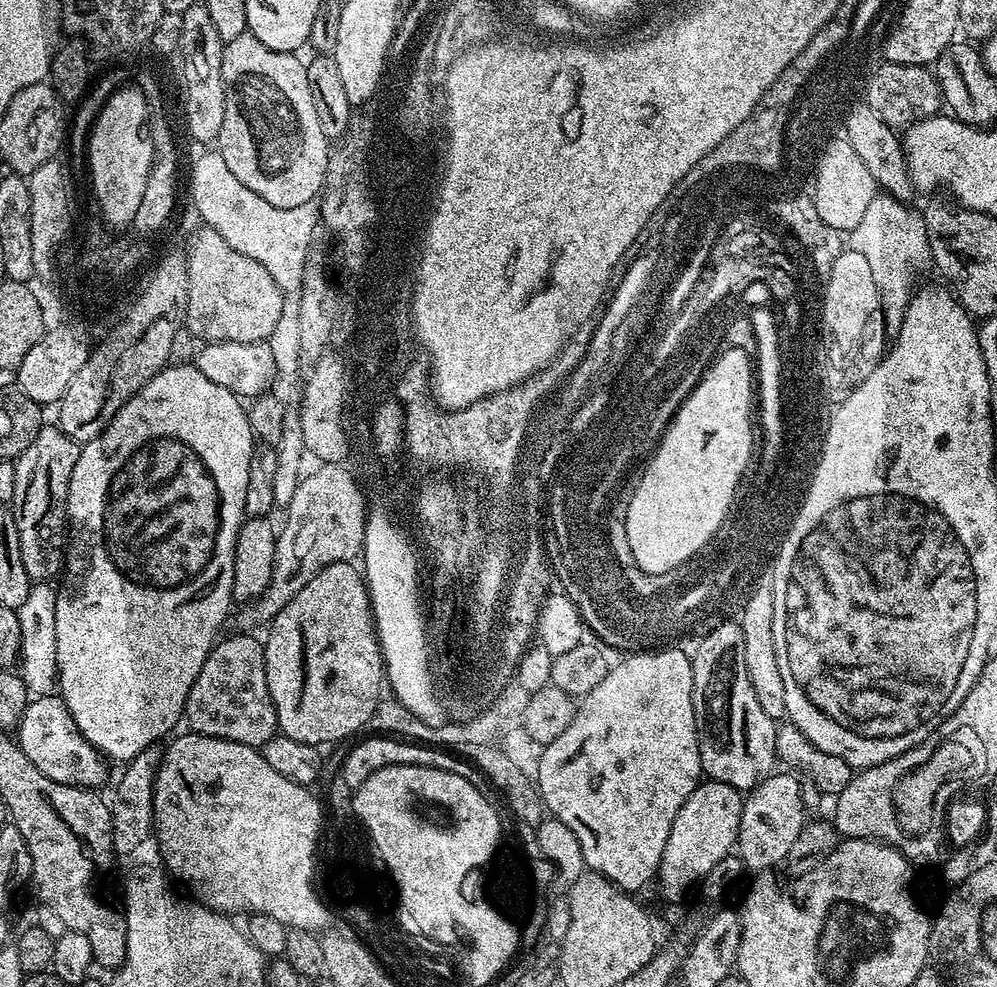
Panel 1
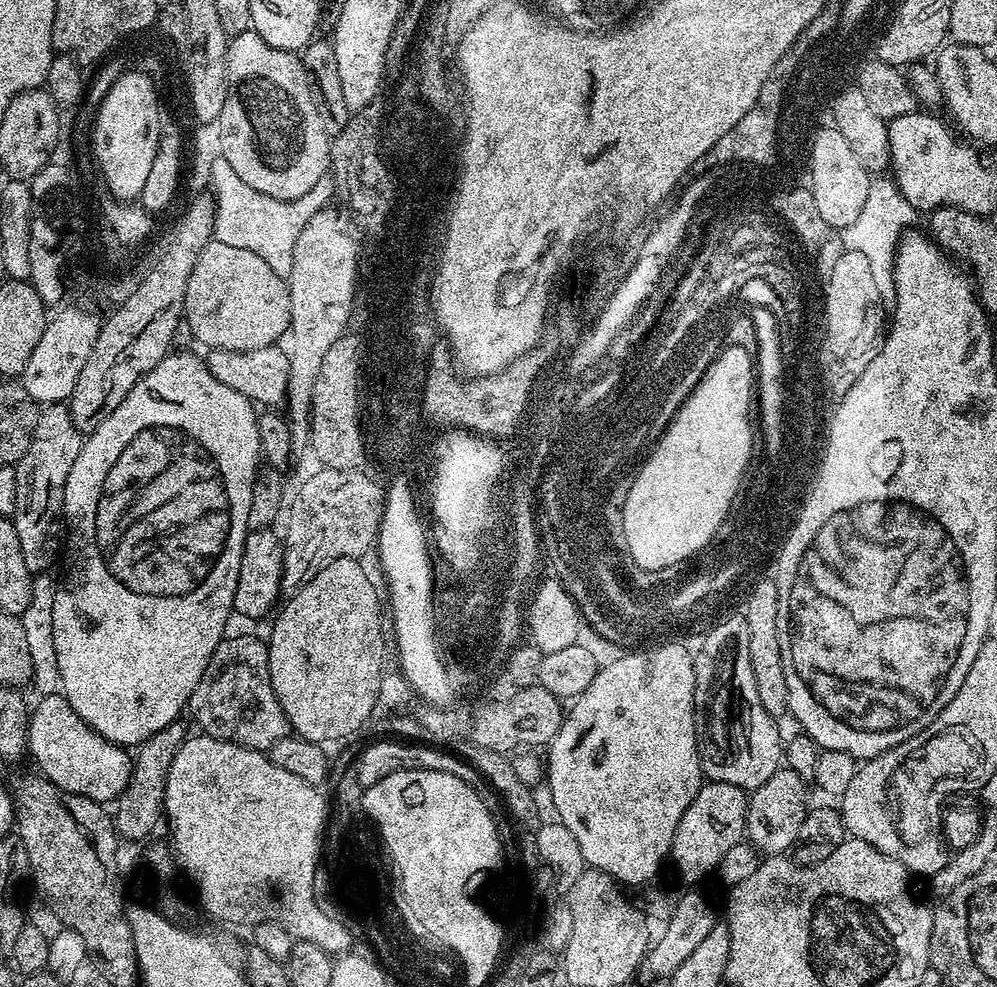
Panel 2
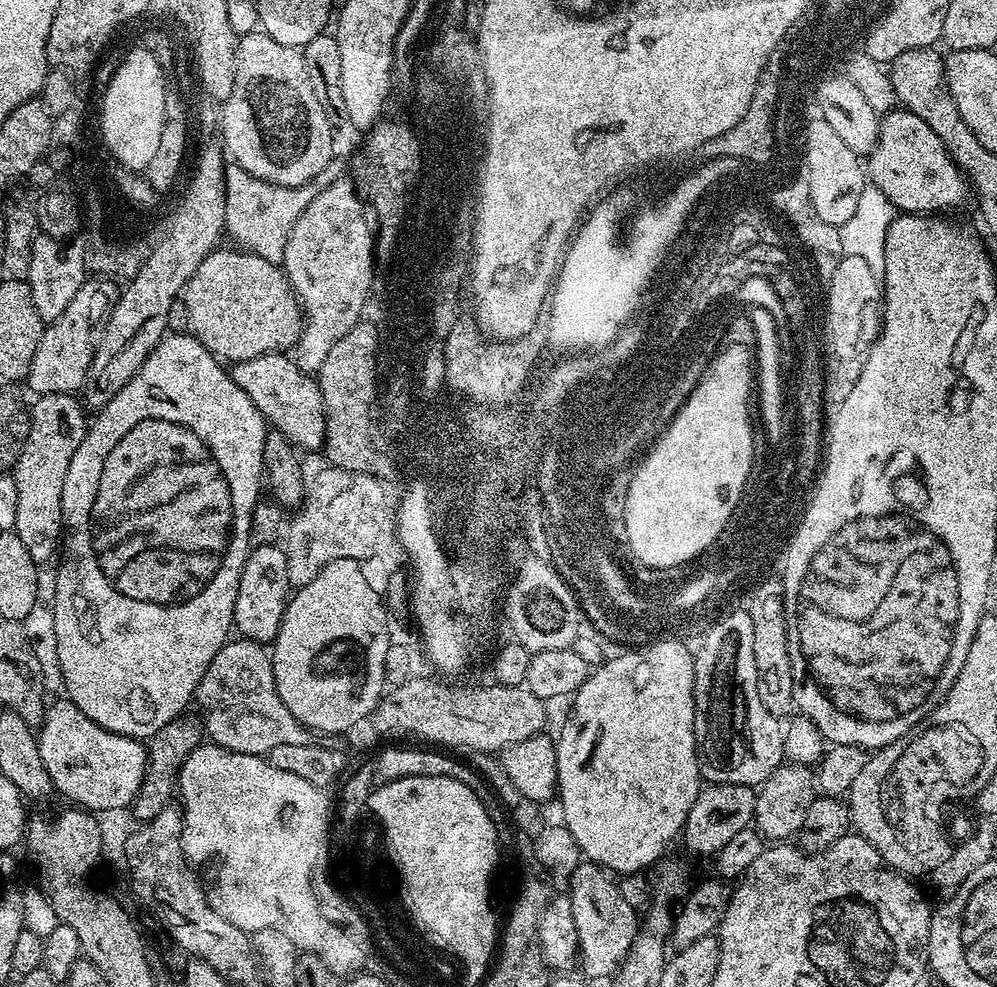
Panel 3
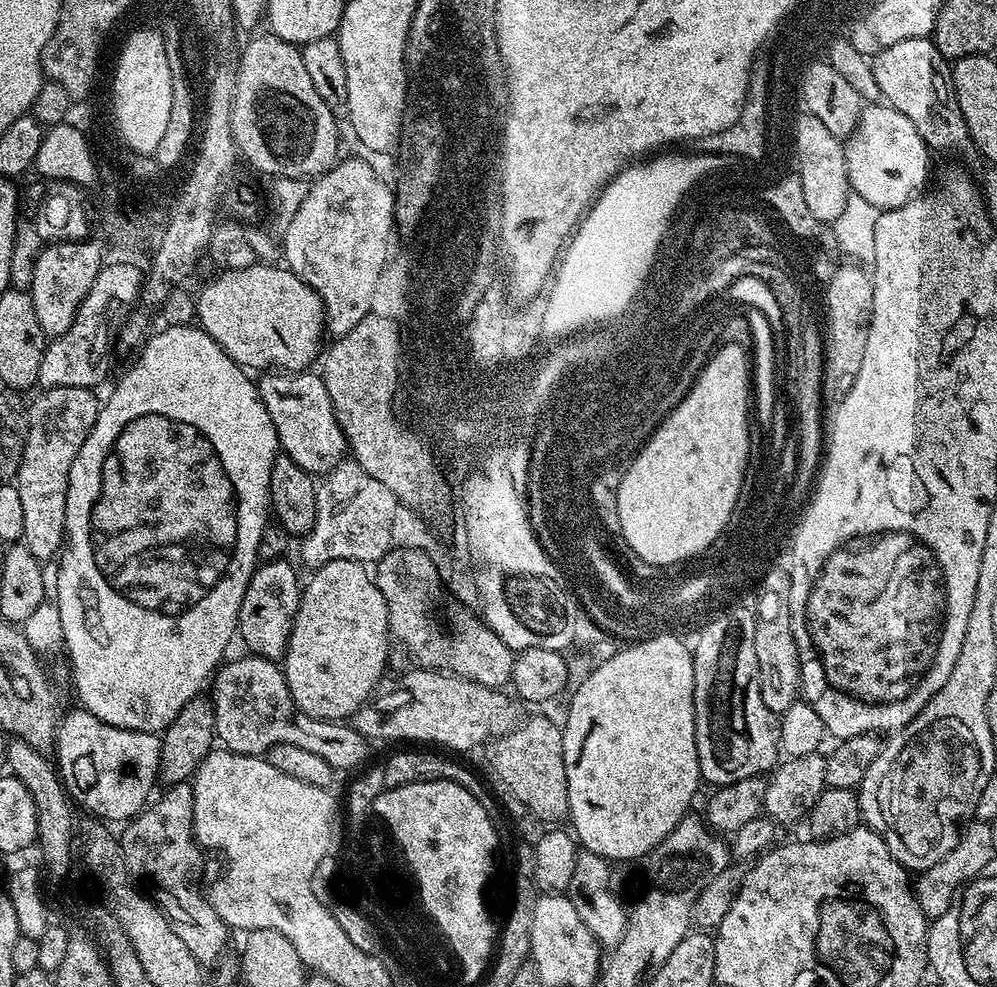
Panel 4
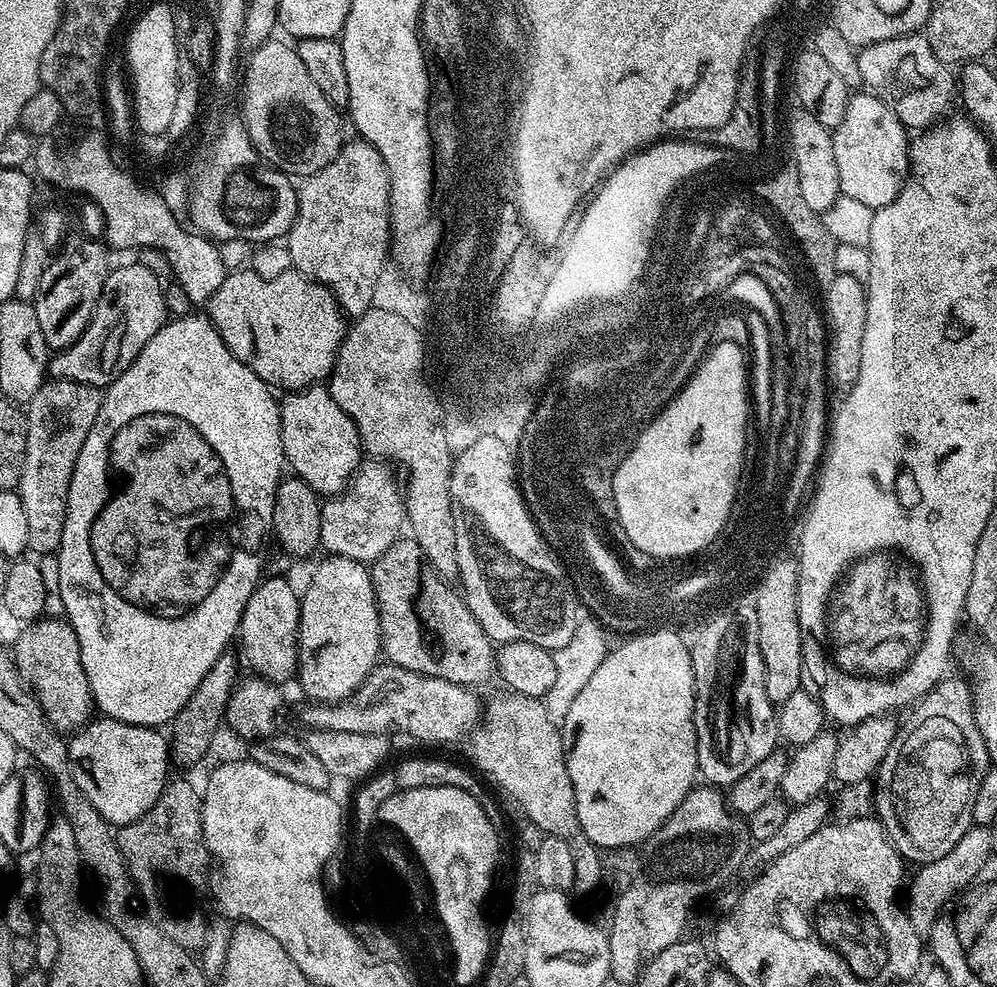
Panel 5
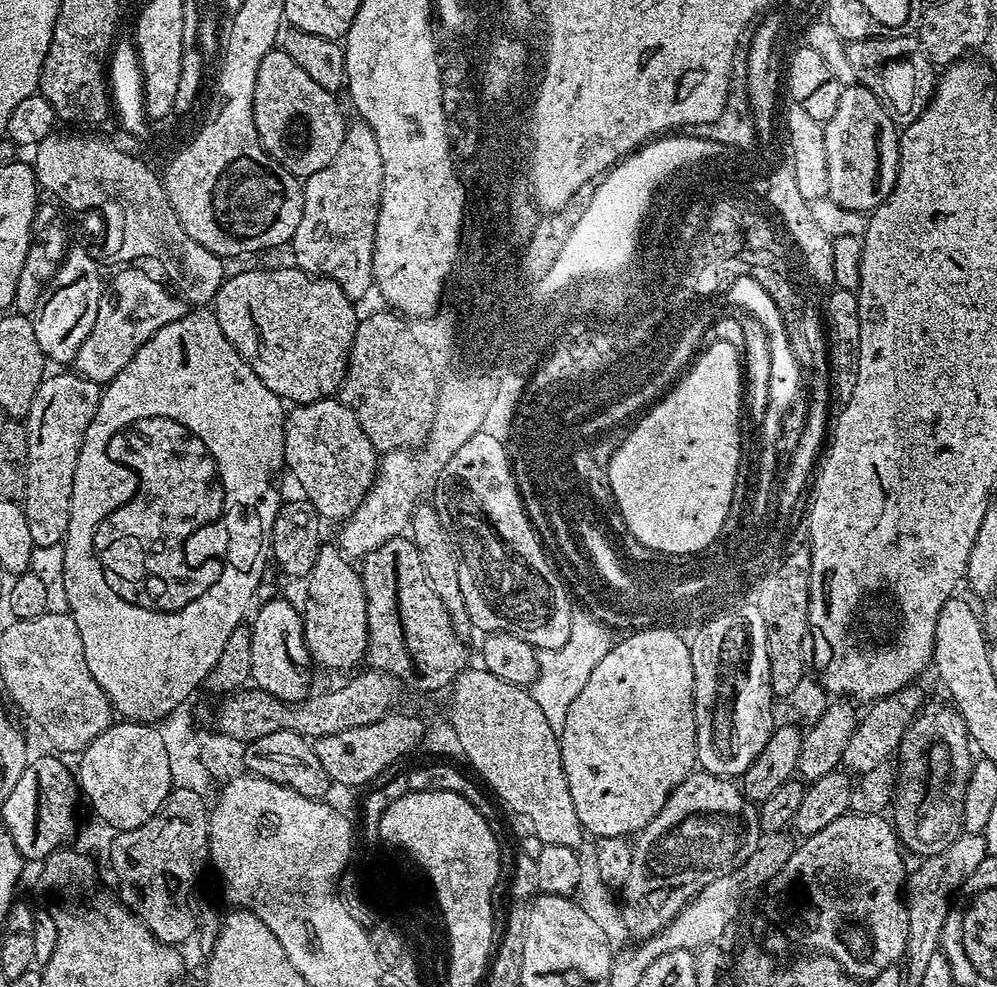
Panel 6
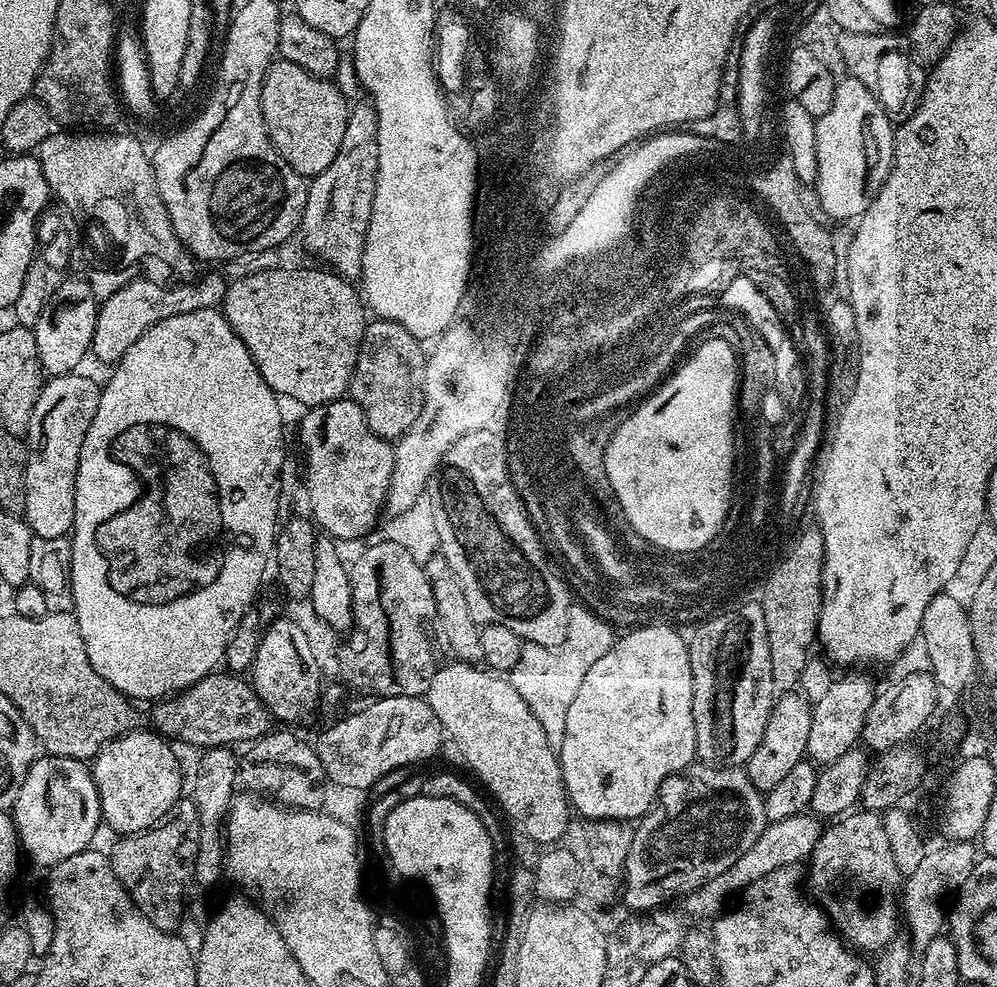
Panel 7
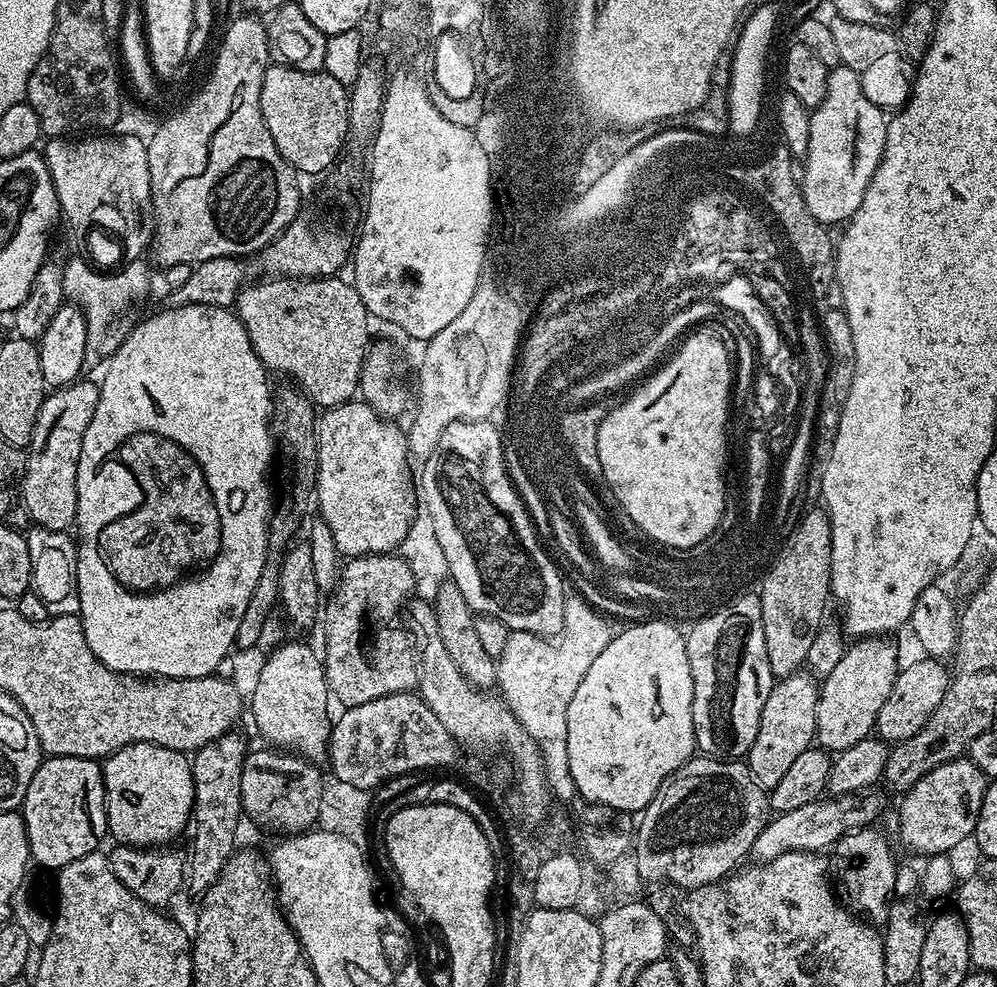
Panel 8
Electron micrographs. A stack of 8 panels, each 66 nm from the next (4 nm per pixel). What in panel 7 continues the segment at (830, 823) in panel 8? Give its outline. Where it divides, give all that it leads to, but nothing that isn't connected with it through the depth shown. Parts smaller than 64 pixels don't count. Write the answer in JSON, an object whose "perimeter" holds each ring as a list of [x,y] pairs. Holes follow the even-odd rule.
{"perimeter":[[[801,814],[794,818],[782,818],[773,820],[764,825],[762,834],[758,834],[758,842],[730,866],[730,870],[722,870],[718,878],[710,878],[697,892],[688,893],[683,901],[684,908],[692,916],[709,916],[715,918],[725,911],[728,899],[732,895],[743,893],[756,880],[761,880],[766,874],[770,874],[779,868],[790,868],[799,865],[799,860],[807,861],[812,855],[812,850],[822,831],[822,824],[817,817],[811,814]]]}

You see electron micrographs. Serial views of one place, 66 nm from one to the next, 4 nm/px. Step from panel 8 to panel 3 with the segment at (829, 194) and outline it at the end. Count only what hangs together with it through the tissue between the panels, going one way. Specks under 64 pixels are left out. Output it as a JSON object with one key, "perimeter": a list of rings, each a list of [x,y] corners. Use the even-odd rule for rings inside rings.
{"perimeter":[[[891,110],[882,116],[876,147],[866,160],[866,172],[871,183],[904,214],[936,214],[944,210],[940,208],[958,207],[970,196],[964,173],[952,161],[938,134],[918,114],[907,110]]]}

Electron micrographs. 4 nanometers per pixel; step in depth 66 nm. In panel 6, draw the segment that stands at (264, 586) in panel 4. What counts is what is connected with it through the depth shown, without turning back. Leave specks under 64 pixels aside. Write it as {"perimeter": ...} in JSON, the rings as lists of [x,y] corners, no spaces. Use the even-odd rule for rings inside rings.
{"perimeter":[[[268,600],[260,609],[255,609],[250,620],[252,645],[250,662],[252,663],[251,683],[269,692],[274,698],[285,702],[295,702],[309,695],[312,684],[312,672],[308,669],[310,657],[304,641],[304,617],[301,609],[288,600]]]}

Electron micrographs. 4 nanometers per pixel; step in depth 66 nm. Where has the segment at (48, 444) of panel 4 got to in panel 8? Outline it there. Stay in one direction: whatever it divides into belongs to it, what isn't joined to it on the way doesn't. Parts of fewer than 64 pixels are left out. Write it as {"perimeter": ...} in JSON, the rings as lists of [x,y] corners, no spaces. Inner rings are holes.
{"perimeter":[[[77,378],[62,388],[49,391],[38,410],[32,441],[26,449],[28,461],[18,491],[29,521],[37,528],[68,532],[76,522],[78,506],[78,458],[82,454],[82,438],[86,426],[98,410],[100,385],[94,379]]]}

